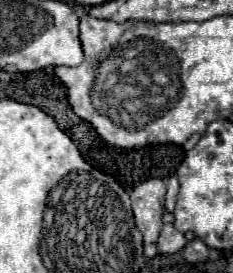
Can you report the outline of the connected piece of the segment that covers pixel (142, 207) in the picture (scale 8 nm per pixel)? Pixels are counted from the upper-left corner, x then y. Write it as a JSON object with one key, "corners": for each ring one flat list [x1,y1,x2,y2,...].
{"corners":[[149,179,139,183,131,193,131,207,135,215,135,225,143,233,145,243,155,243,163,227,163,201,165,183,161,179]]}

